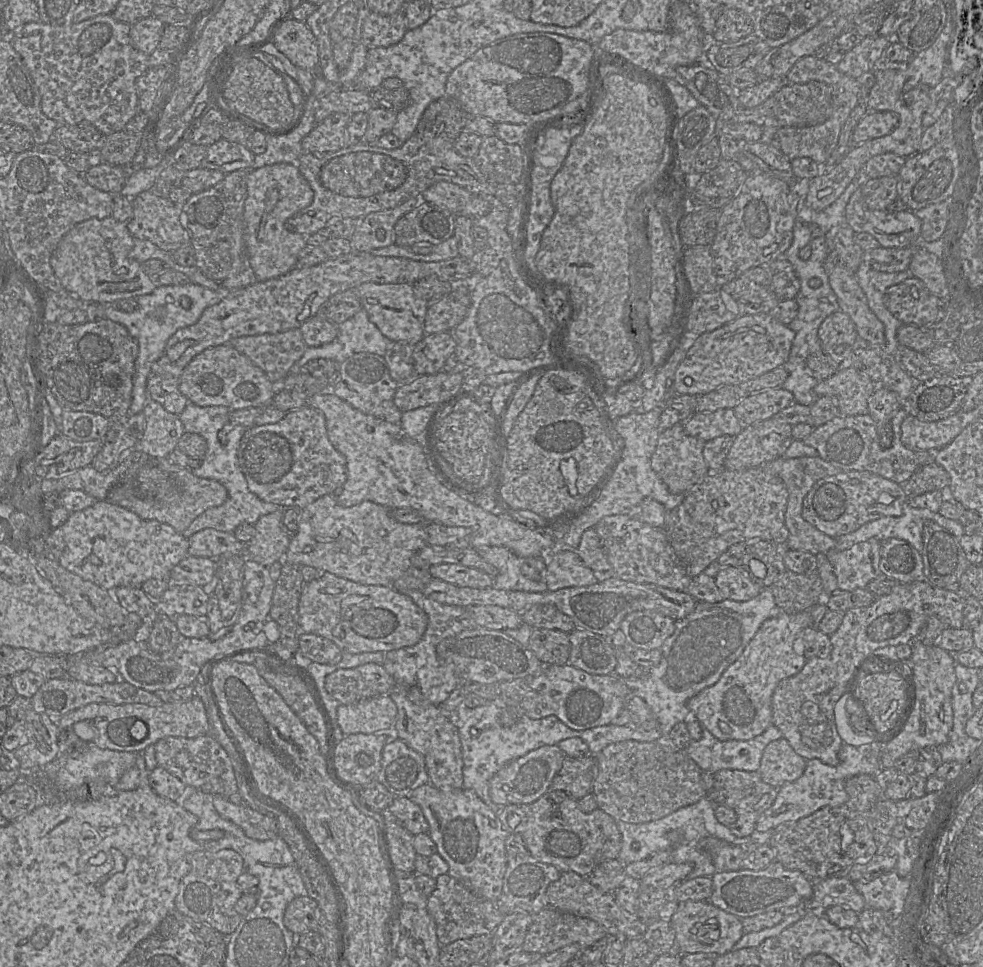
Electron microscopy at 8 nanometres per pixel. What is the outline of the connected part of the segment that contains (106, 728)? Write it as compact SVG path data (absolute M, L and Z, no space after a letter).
M198 696L187 701L166 700L160 706L145 704L111 705L91 703L54 719L59 729L70 729L75 723L89 721L96 728L96 737L90 745L100 749L140 753L166 737L196 738L209 733L209 720L204 703Z

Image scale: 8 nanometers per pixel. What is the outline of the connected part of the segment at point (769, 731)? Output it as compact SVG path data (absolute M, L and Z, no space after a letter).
M771 724L763 733L749 740L727 740L720 741L714 737L711 732L701 725L702 737L694 741L691 740L688 747L684 750L685 755L693 760L702 772L715 773L721 770L739 770L746 772L759 772L762 756L767 745L773 741L783 738L782 732L773 724Z

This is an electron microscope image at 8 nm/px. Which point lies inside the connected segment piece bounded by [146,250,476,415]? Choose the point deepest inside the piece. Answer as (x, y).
(280, 304)

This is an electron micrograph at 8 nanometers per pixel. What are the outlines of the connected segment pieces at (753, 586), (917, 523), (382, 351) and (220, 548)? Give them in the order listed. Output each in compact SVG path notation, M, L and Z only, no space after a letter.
M722 567L714 579L724 599L747 601L756 597L763 589L750 579L742 567Z
M906 502L901 516L881 517L862 525L851 533L837 537L835 550L842 551L869 539L881 541L898 538L905 540L921 553L923 549L922 531L927 521L937 523L957 538L966 533L964 526L959 521L945 518L938 512L913 508Z
M361 308L352 318L338 326L338 335L327 344L307 347L295 368L314 359L324 358L342 363L356 353L366 352L384 356L393 343L373 324L365 309Z
M205 528L190 536L188 541L188 554L192 556L215 559L223 554L235 554L249 559L246 543L239 541L232 532Z

